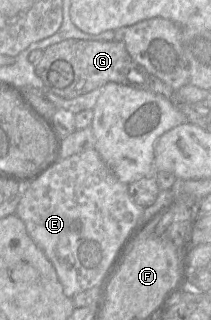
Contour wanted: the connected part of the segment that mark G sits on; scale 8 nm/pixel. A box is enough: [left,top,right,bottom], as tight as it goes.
[35,39,194,109]

